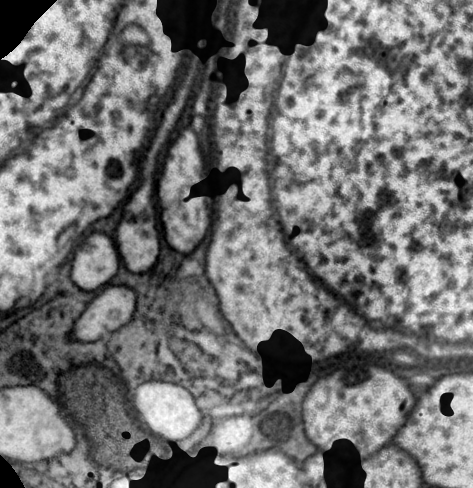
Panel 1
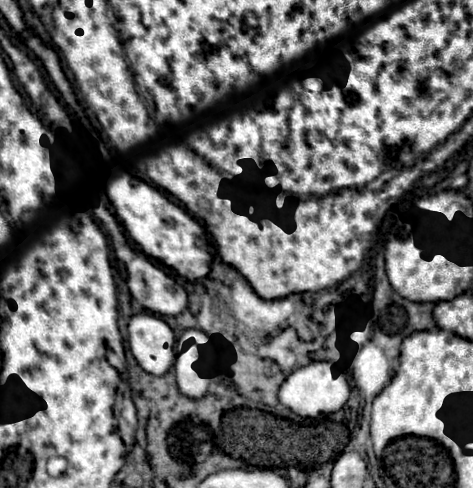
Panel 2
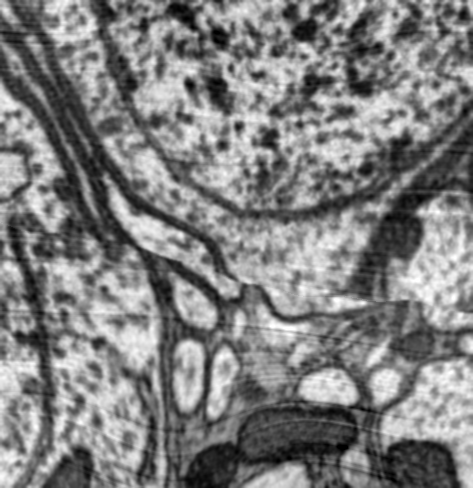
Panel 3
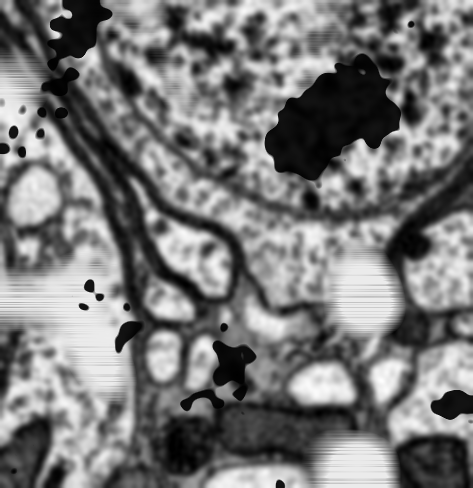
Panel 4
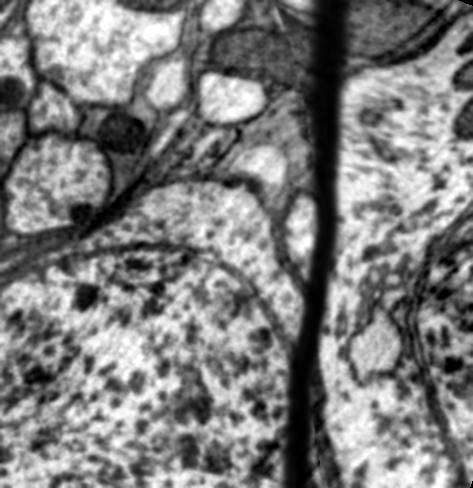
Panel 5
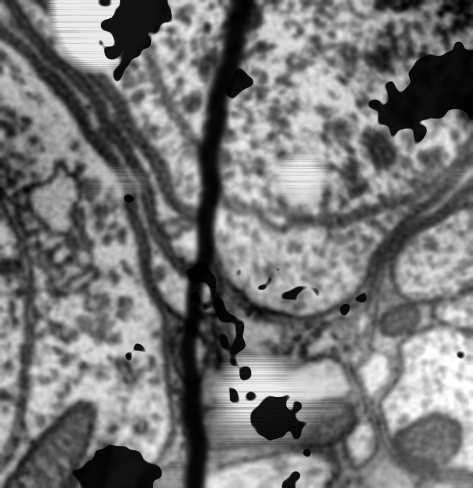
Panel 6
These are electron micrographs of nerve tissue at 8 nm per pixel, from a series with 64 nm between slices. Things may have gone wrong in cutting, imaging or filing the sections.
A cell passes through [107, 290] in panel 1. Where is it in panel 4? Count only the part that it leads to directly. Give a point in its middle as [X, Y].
[204, 354]

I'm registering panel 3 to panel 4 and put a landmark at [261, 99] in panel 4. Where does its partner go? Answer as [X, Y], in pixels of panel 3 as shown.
[245, 100]

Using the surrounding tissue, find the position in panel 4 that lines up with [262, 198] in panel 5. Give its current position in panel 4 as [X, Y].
[261, 289]

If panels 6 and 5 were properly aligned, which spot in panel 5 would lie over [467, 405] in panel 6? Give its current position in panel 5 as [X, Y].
[91, 6]

